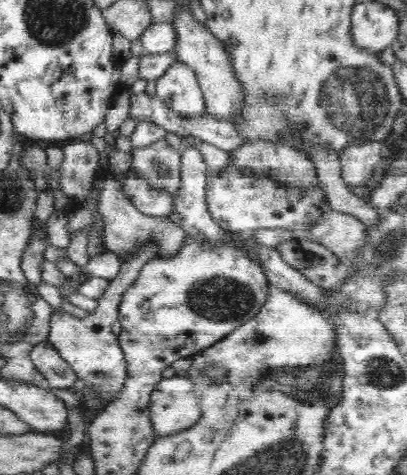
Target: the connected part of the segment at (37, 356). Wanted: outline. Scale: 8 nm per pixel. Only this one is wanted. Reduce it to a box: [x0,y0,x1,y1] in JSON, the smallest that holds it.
[30,341,79,389]

